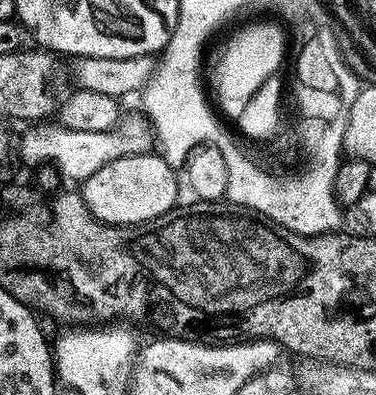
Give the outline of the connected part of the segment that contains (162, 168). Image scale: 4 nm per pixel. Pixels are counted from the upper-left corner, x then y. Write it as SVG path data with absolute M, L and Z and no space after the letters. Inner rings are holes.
M147 151L117 157L105 161L99 169L85 177L80 185L82 201L90 208L95 222L131 227L130 225L142 225L145 221L157 222L167 216L165 213L178 201L178 181L174 178L175 170L162 155L151 155Z

